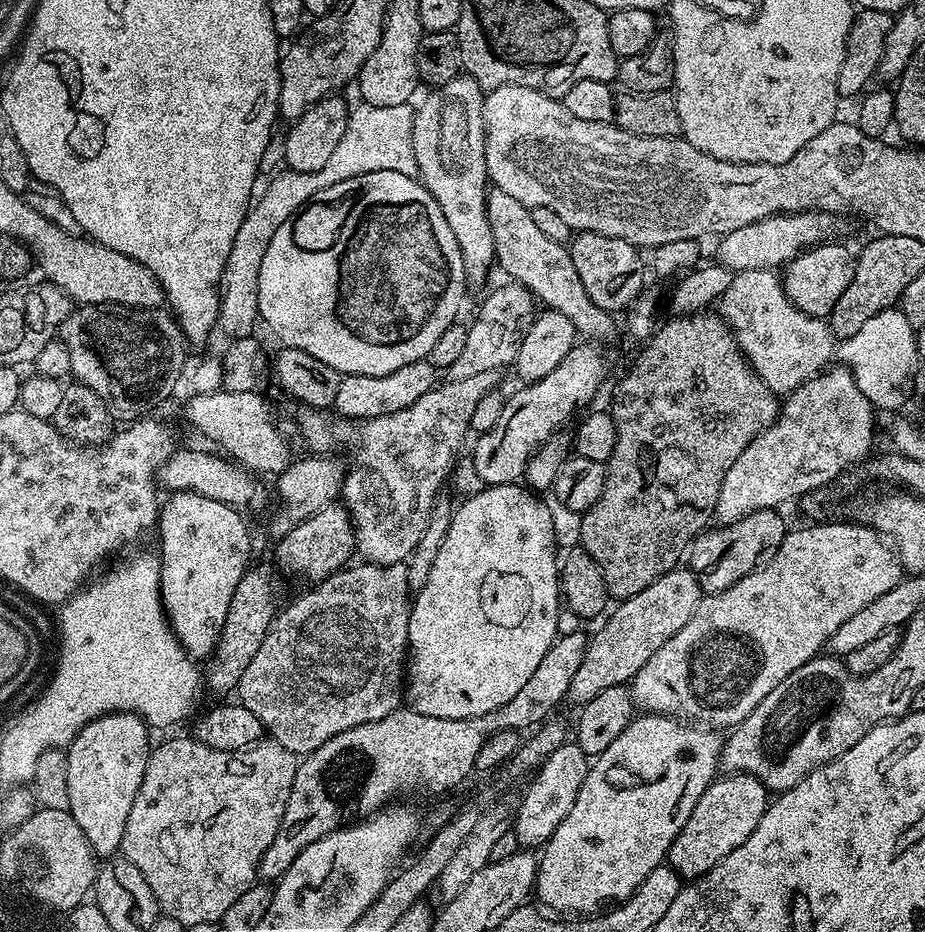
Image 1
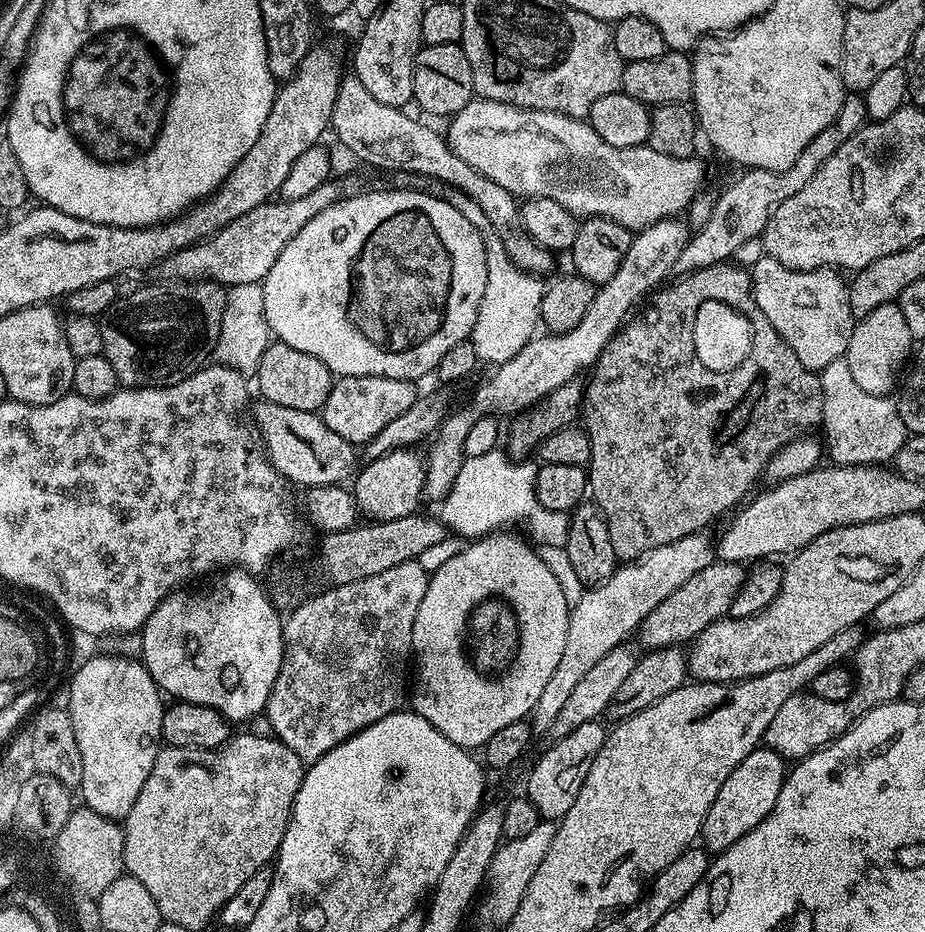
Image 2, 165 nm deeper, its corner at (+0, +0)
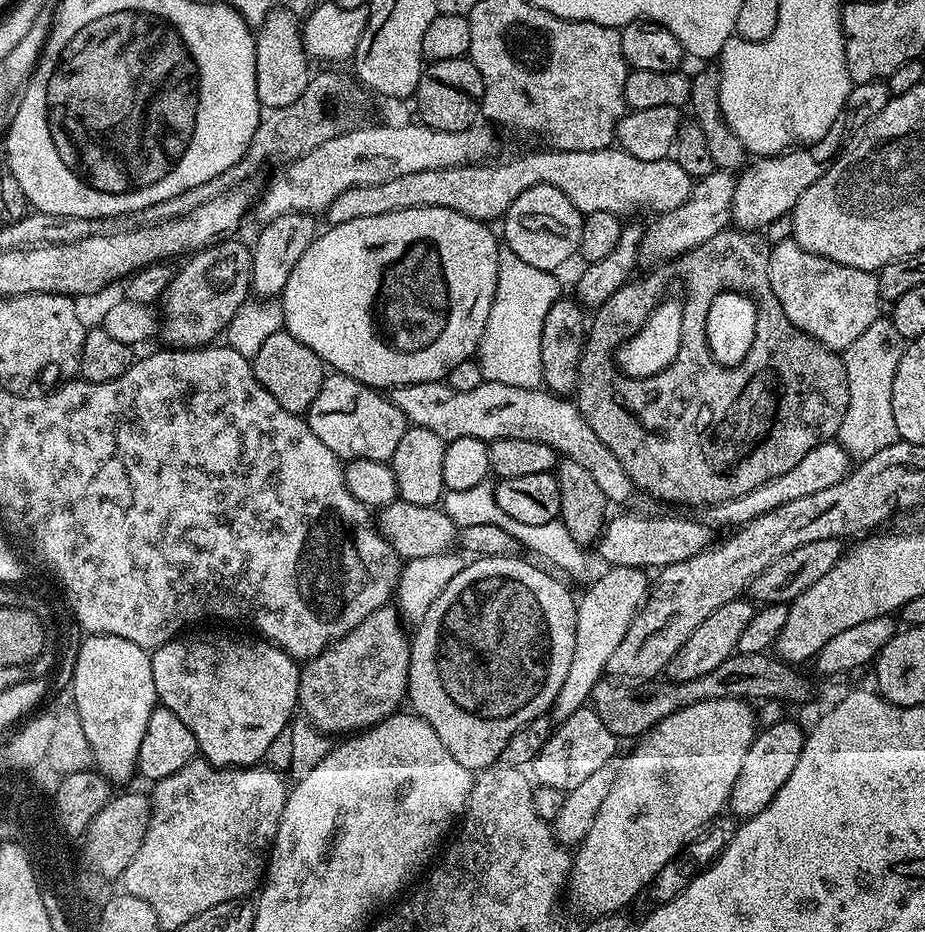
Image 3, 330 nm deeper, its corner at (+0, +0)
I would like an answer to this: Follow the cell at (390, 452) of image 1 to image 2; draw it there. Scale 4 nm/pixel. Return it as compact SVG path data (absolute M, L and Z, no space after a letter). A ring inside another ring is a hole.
M680 218L659 220L639 229L633 235L630 250L626 250L626 258L622 258L622 266L618 266L610 282L597 287L594 302L590 302L590 310L586 318L582 318L582 322L578 322L574 330L533 336L530 342L526 342L526 346L522 346L522 350L518 350L518 354L514 354L512 360L499 365L493 371L496 373L473 394L472 405L469 408L460 408L456 413L453 411L445 415L444 423L438 429L438 435L431 441L433 444L428 456L426 452L425 497L443 498L451 490L458 470L466 457L463 448L466 434L470 434L470 426L474 426L474 422L478 422L483 416L501 414L500 412L523 413L539 404L554 390L558 390L558 386L577 379L583 368L588 370L595 365L604 347L615 338L616 333L629 319L628 311L651 288L659 289L665 283L664 278L667 275L669 277L674 262L678 262L678 254L682 254L682 250L688 245L690 239L689 225L685 221L684 225L682 221L683 219Z

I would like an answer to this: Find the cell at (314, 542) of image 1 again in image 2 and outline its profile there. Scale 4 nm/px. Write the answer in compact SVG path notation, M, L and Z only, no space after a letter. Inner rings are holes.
M396 448L377 460L368 460L365 468L355 473L354 495L357 509L364 512L369 521L406 518L417 511L424 495L425 461L412 448Z

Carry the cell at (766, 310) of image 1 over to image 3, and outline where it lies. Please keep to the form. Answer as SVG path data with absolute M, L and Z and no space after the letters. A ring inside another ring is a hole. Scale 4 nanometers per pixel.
M791 238L771 245L769 282L780 303L783 319L794 322L796 329L837 354L849 348L882 316L877 273L842 266L830 258L810 254Z

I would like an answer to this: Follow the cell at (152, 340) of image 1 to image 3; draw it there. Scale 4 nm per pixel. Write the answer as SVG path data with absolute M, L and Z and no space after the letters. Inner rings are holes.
M237 238L221 240L183 261L162 297L162 336L172 348L203 348L225 331L252 291L252 250Z

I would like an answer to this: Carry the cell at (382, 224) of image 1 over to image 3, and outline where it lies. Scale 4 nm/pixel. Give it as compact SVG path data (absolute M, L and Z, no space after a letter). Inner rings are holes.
M411 208L394 210L390 214L374 214L374 218L354 218L354 222L342 222L324 229L312 241L311 246L294 262L290 278L286 278L284 291L278 297L278 303L284 312L283 327L302 346L310 346L314 354L324 361L333 373L349 376L362 382L368 388L391 390L400 384L414 382L443 381L449 370L477 355L480 339L486 330L486 318L490 318L490 306L494 302L496 283L498 282L498 258L501 245L498 236L491 232L489 225L482 220L466 218L454 210L445 208Z

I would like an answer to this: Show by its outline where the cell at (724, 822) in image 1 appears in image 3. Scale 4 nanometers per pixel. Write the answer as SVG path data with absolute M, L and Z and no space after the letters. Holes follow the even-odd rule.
M791 718L779 720L774 726L760 728L752 740L750 750L746 750L746 758L742 761L742 771L730 790L728 808L736 818L747 818L754 814L762 814L766 806L782 790L786 778L794 774L794 766L798 766L798 758L802 754L802 746L806 739L805 729L800 729Z

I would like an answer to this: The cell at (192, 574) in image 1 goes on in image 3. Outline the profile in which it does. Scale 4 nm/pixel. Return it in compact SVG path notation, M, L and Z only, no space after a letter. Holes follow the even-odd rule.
M192 636L184 639L166 642L151 653L157 701L186 722L196 739L199 755L215 768L256 766L271 750L272 743L285 735L297 715L301 665L263 638L231 640L228 636Z

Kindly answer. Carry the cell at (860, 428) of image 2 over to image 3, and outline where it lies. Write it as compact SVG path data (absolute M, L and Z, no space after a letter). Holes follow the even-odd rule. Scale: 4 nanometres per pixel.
M881 318L873 322L842 353L848 383L848 401L838 442L853 459L872 457L879 450L900 440L898 422L894 422L892 391L896 364L902 358L905 347L906 342L898 334L898 330L894 330L891 319Z

